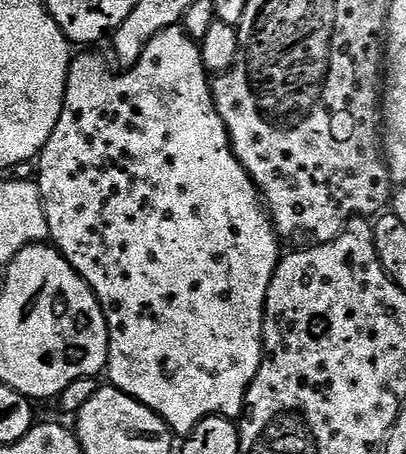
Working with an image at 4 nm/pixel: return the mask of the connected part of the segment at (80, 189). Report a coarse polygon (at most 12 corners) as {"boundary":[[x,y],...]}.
{"boundary":[[197,41],[73,55],[38,157],[111,387],[236,418],[281,237]]}

